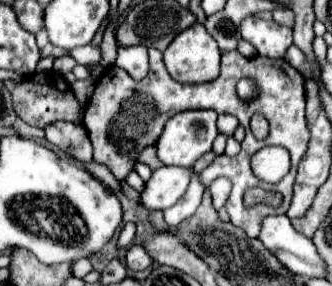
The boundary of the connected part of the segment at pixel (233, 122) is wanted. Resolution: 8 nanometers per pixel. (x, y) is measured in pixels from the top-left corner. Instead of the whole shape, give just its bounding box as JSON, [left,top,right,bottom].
[217,114,237,136]

